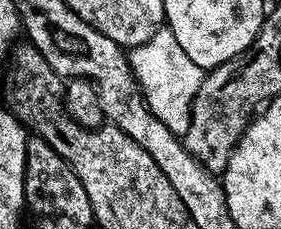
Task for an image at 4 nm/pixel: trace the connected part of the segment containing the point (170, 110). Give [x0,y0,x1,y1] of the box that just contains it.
[129,27,204,135]

